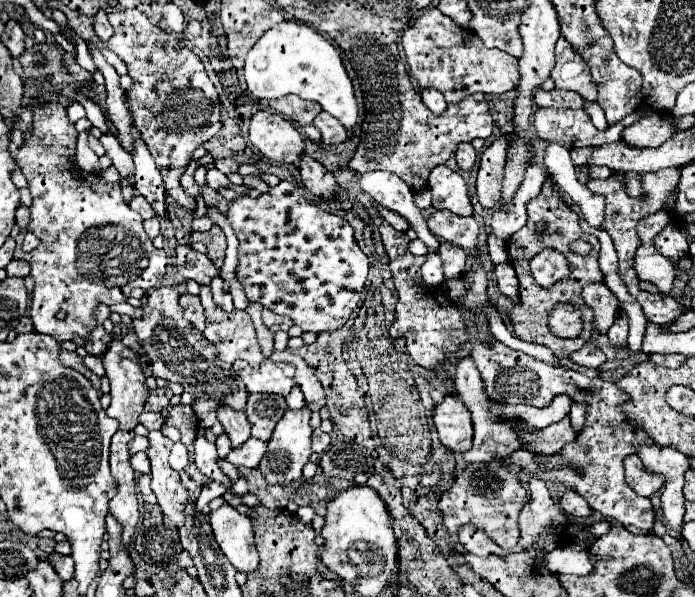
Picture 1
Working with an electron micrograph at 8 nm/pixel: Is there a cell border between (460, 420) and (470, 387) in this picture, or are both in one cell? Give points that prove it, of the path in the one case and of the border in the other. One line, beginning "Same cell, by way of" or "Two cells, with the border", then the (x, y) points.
Two cells, with the border (454, 393), (460, 397), (465, 406), (470, 410), (474, 426), (473, 445), (470, 450), (464, 453)

